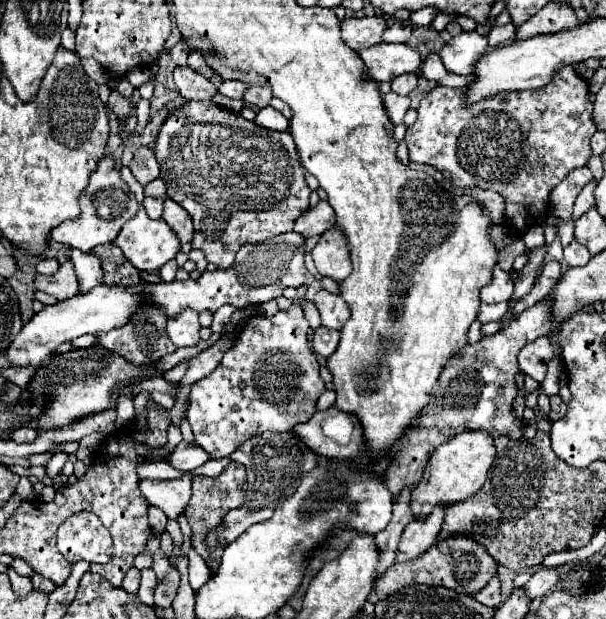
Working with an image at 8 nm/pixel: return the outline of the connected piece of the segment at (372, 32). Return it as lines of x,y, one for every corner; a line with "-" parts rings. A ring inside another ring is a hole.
380,16
370,18
346,18
342,22
342,40
352,50
370,48
382,44
382,32
386,30
386,20

